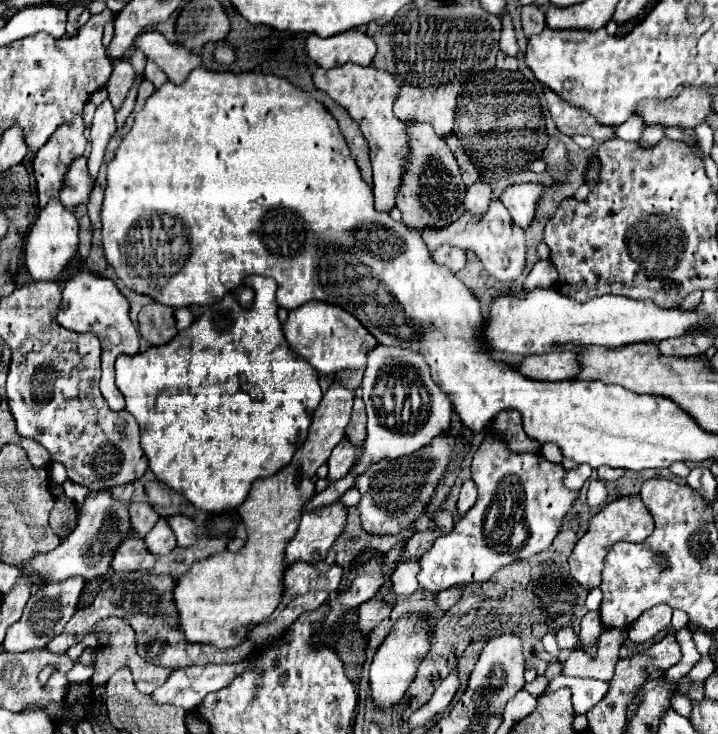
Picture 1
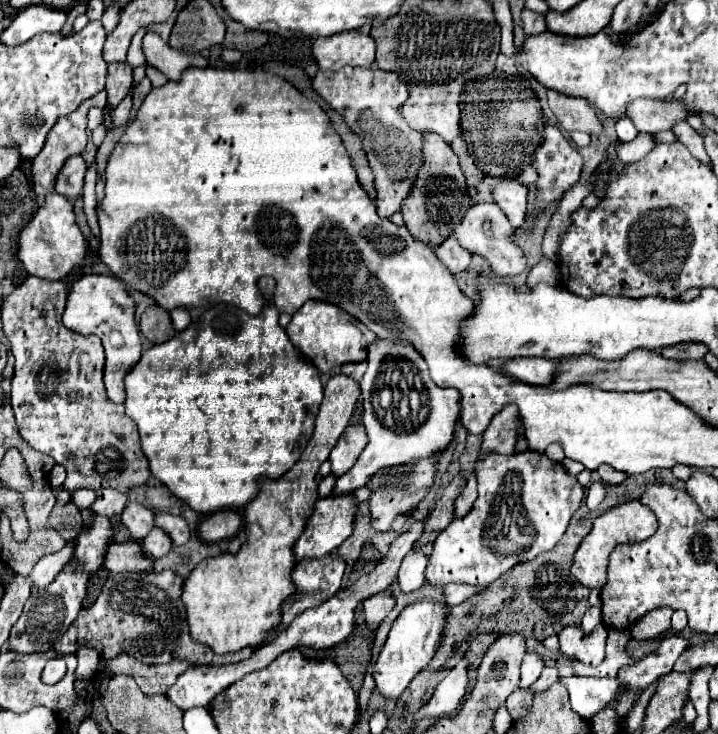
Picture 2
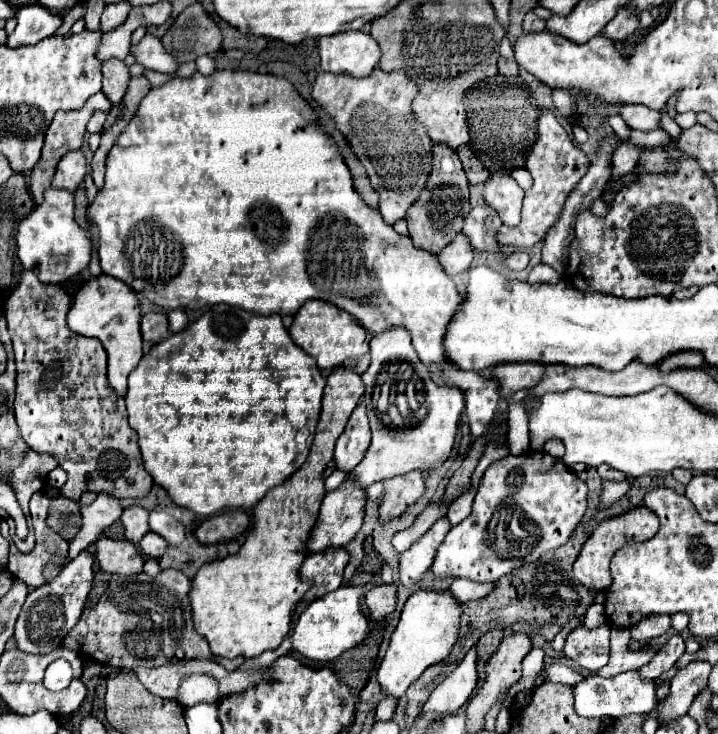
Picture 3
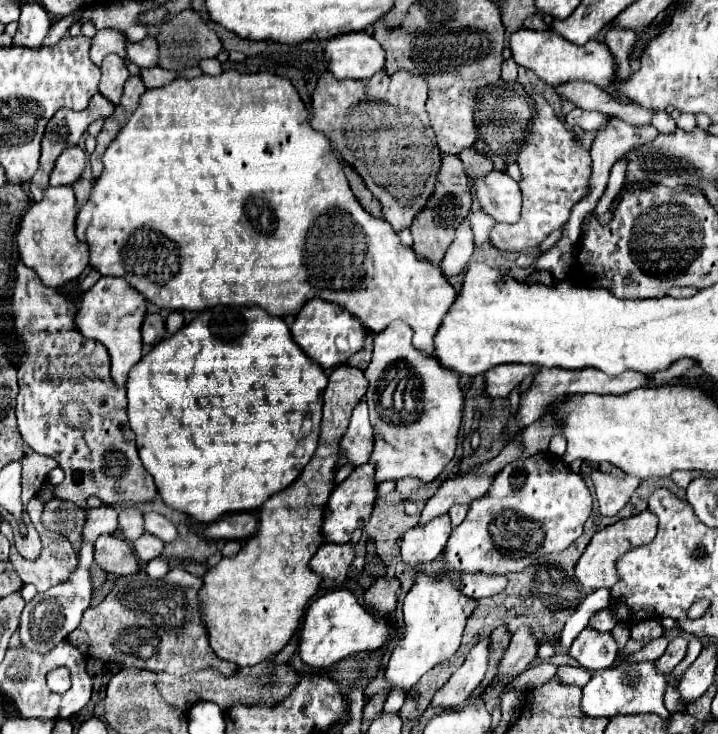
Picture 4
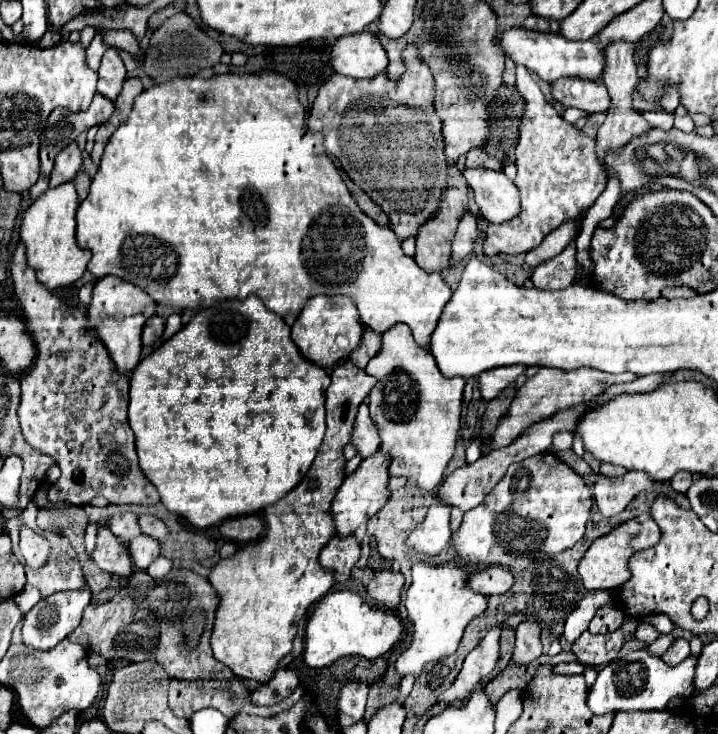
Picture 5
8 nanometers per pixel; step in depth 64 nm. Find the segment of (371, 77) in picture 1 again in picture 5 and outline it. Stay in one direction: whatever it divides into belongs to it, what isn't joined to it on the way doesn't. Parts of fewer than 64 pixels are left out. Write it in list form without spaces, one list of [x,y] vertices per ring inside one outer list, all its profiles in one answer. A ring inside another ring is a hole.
[[[414,44],[406,46],[402,60],[406,64],[406,72],[398,82],[390,82],[386,74],[376,76],[374,80],[354,80],[334,74],[318,92],[318,98],[310,110],[308,130],[324,134],[326,152],[336,156],[348,178],[388,214],[394,234],[400,240],[406,240],[416,238],[420,226],[436,216],[440,196],[448,186],[448,160],[444,154],[446,144],[442,120],[434,110],[436,84],[432,72]]]

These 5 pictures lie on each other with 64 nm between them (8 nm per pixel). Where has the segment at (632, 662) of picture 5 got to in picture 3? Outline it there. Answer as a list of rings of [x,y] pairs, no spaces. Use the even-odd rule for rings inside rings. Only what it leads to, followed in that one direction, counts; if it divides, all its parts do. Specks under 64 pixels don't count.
[[[628,670],[622,674],[616,674],[612,678],[602,678],[602,676],[586,676],[576,688],[574,688],[574,698],[576,698],[576,712],[586,718],[620,718],[628,714],[650,714],[658,708],[660,700],[656,696],[656,680],[640,678],[638,670]]]

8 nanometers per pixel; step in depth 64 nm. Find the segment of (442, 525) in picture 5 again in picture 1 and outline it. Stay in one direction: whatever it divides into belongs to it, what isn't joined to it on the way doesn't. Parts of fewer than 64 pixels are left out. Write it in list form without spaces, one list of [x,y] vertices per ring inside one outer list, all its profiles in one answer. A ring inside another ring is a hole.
[[[418,558],[414,560],[404,560],[398,564],[394,578],[392,578],[392,586],[390,590],[394,594],[412,594],[418,590],[418,572],[420,572],[420,562]]]

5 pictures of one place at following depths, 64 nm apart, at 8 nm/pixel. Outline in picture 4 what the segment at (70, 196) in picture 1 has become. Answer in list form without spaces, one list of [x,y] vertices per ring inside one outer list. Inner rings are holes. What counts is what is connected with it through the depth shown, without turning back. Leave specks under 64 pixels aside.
[[[70,146],[66,152],[62,152],[56,160],[56,166],[50,174],[50,186],[70,186],[74,184],[84,170],[86,164],[86,154],[80,146]]]

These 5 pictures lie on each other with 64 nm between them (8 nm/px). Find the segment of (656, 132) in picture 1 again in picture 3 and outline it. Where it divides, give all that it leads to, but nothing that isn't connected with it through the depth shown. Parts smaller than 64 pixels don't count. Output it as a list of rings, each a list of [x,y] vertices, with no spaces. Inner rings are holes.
[[[622,144],[616,152],[614,152],[614,162],[612,162],[612,178],[620,180],[622,176],[626,176],[628,172],[632,172],[636,168],[636,160],[640,158],[642,148],[634,146],[634,144]]]

